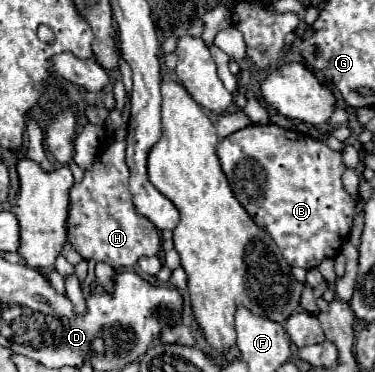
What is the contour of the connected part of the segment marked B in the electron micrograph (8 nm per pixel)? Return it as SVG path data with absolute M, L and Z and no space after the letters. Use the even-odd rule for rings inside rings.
M248 125L216 145L216 155L220 159L222 171L232 187L234 197L252 217L252 221L262 227L278 245L284 259L292 267L314 269L324 259L336 257L342 245L348 241L348 233L356 219L356 203L342 185L342 171L346 169L340 151L332 151L326 143L312 139L310 135L282 129L278 125Z

